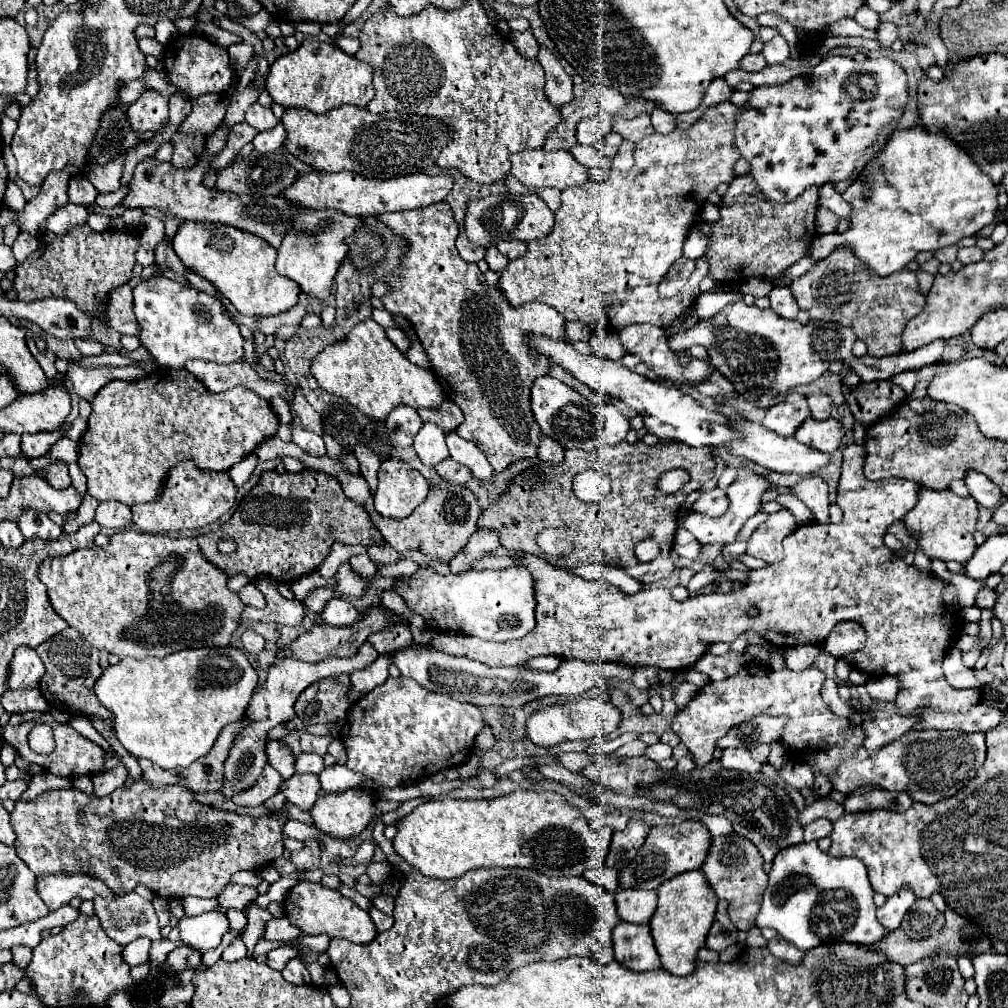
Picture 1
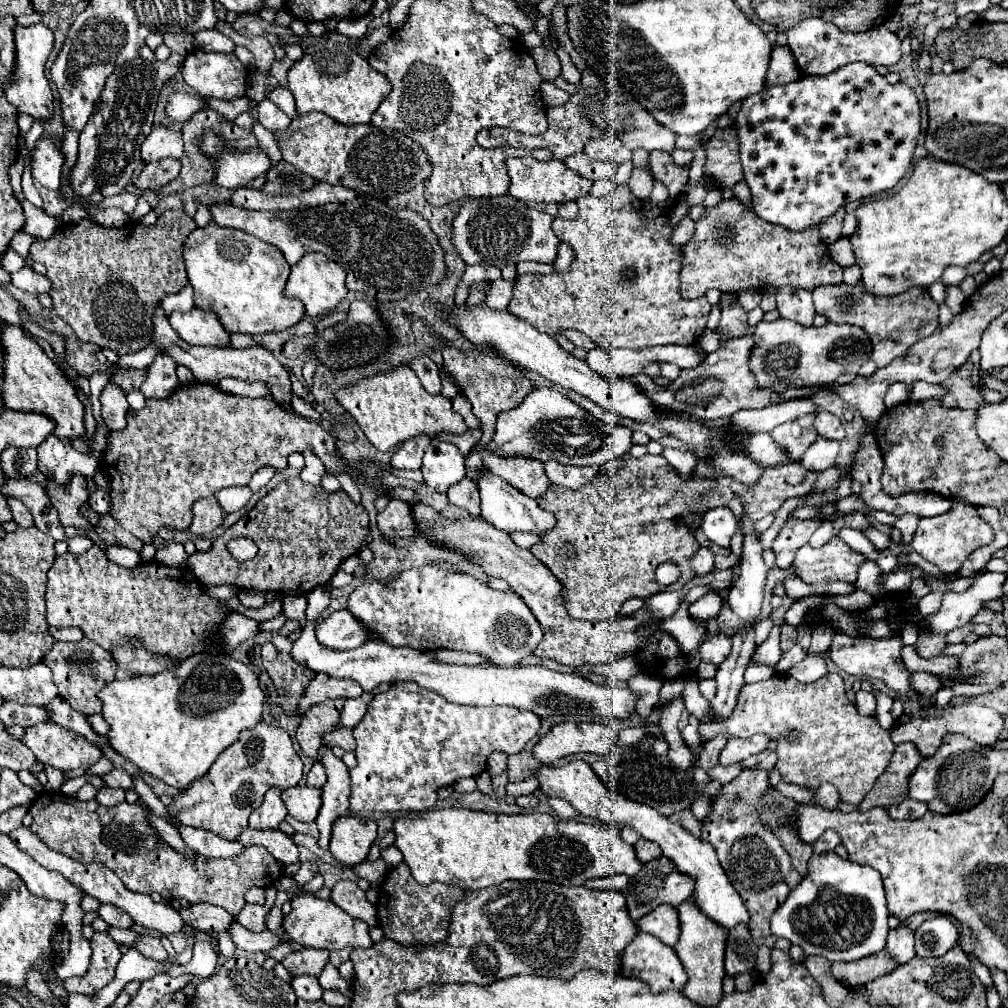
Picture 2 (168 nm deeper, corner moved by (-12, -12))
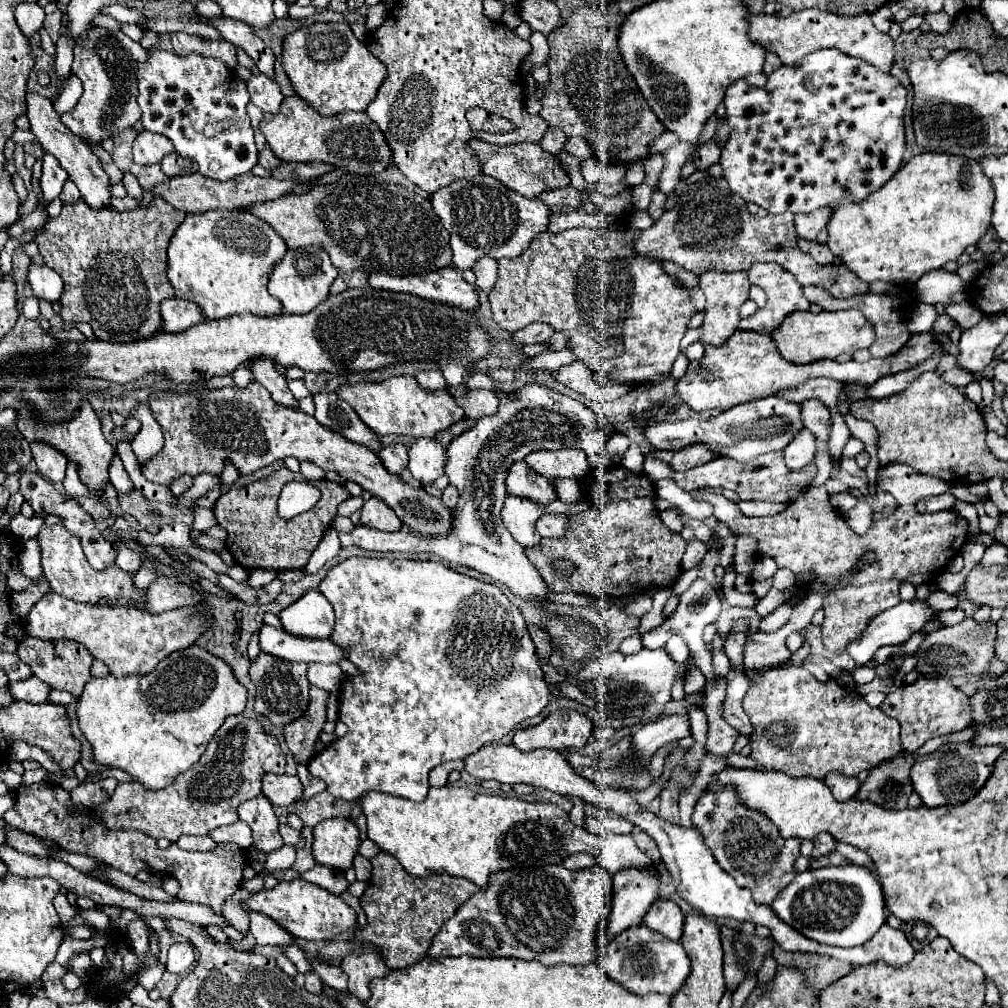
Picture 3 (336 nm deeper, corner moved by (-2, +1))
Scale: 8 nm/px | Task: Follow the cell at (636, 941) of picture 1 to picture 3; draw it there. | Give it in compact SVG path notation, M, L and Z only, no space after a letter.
M636 925L618 933L618 937L608 943L606 951L598 955L596 963L606 971L612 981L620 983L634 995L662 993L674 997L690 975L690 957L686 955L684 947L678 941L658 935L646 925Z

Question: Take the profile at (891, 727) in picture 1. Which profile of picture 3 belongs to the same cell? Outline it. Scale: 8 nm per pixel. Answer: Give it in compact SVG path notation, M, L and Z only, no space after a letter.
M900 753L872 769L868 779L858 791L858 799L868 799L884 809L902 811L908 807L908 799L914 791L910 783L910 769L914 757L910 753Z

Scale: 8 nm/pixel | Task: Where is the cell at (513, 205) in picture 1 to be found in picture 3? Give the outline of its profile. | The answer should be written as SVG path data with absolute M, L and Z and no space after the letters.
M486 175L454 181L452 185L438 189L430 201L434 213L450 233L454 267L462 271L470 269L480 257L502 259L520 255L534 235L548 229L550 219L550 209L540 199L526 199Z

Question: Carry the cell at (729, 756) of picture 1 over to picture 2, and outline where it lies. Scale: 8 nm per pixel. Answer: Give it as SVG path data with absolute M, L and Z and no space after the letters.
M744 768L730 784L724 784L720 798L716 804L712 804L710 816L702 824L702 838L714 846L728 880L748 908L748 928L752 938L770 934L770 918L790 892L790 888L784 884L784 878L792 868L788 854L784 854L780 840L776 840L776 836L772 836L772 832L768 832L768 828L756 820L756 808L760 807L764 790L768 786L766 770Z

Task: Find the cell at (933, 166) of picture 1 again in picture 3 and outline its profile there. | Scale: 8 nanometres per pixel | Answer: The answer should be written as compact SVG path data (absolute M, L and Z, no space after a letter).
M920 153L912 157L882 189L870 193L860 203L840 203L826 225L828 247L842 263L856 273L862 281L890 281L890 283L916 283L924 273L940 269L946 261L958 259L968 245L978 239L990 227L990 203L994 203L994 191L990 191L990 179L982 175L982 167L976 159L962 155Z

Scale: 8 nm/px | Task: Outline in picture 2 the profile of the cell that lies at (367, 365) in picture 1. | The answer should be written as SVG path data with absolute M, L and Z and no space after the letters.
M398 366L386 374L362 378L354 384L336 390L334 396L342 404L342 408L354 416L366 438L378 450L390 450L416 434L436 436L438 432L466 432L462 416L452 412L452 402L442 394L428 394L420 384L418 376L406 366Z

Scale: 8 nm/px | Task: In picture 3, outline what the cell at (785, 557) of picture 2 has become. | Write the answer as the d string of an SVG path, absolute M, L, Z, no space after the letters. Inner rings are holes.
M812 487L808 491L804 491L798 499L790 501L788 507L774 515L774 517L746 517L742 515L742 511L738 509L738 505L734 507L732 501L728 501L722 495L716 493L708 493L708 491L696 491L690 493L694 499L706 499L712 503L714 507L714 517L718 521L724 521L736 535L752 535L758 541L758 551L762 555L768 555L776 561L778 567L788 567L790 571L794 571L794 575L804 575L804 585L810 583L808 591L818 591L822 587L830 587L830 597L824 601L824 611L826 611L826 619L822 623L822 635L824 635L824 643L826 649L830 651L844 651L846 643L850 643L850 639L856 639L862 633L862 627L866 627L866 623L878 615L878 611L886 611L890 607L895 607L900 603L900 583L908 581L912 585L922 585L922 583L930 583L934 579L934 575L942 573L948 563L960 553L962 545L968 539L968 523L966 519L962 519L956 511L938 511L938 513L918 513L914 507L906 507L902 505L900 509L896 509L890 517L882 517L876 519L870 529L866 531L866 535L856 535L842 513L838 513L830 501L828 501L828 491L824 487ZM866 553L874 553L874 559L870 563L862 563L862 555Z

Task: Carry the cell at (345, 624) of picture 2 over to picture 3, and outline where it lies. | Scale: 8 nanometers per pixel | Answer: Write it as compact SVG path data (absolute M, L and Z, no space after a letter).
M308 591L280 611L282 629L296 637L324 639L334 629L334 611L320 591Z

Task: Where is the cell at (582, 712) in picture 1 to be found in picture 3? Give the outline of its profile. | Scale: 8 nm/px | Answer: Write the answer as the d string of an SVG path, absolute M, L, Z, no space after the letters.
M556 711L550 713L536 727L528 727L514 733L514 747L520 751L532 751L538 747L564 751L564 749L580 749L592 735L592 721L576 711Z

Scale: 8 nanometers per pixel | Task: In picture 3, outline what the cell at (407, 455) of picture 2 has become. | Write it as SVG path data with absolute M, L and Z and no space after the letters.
M388 445L378 451L378 457L382 465L394 475L400 475L408 467L408 449L404 445Z

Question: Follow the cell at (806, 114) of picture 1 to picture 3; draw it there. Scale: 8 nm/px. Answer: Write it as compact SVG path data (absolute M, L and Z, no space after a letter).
M820 49L796 65L780 67L768 77L766 87L746 87L746 83L730 87L724 105L730 127L720 155L724 179L744 201L752 201L768 213L810 213L846 197L862 201L888 183L902 165L906 89L896 77L834 49Z

